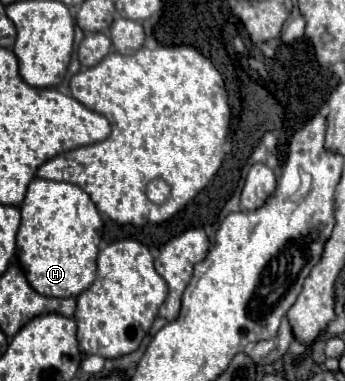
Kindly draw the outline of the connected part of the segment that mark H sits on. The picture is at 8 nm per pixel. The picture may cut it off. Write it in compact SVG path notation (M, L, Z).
M34 178L28 184L28 192L20 206L20 212L22 212L22 222L16 234L16 252L28 284L42 296L56 296L56 298L74 296L76 298L80 292L84 292L92 284L96 276L96 256L98 256L96 244L100 242L100 236L102 236L102 218L94 202L76 184Z

